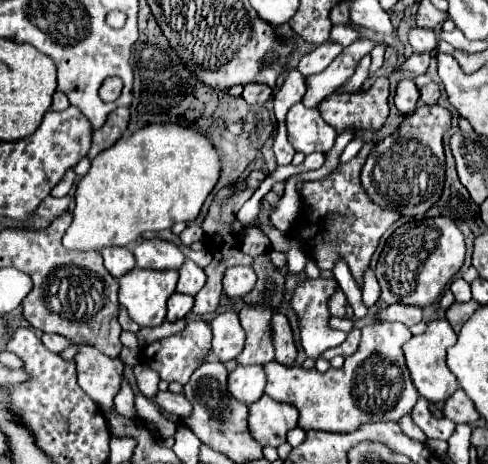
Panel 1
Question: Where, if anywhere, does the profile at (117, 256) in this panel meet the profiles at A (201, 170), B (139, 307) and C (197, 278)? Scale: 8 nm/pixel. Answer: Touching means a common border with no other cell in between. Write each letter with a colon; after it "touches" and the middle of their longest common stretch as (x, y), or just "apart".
A: touches (114, 247)
B: touches (126, 272)
C: apart

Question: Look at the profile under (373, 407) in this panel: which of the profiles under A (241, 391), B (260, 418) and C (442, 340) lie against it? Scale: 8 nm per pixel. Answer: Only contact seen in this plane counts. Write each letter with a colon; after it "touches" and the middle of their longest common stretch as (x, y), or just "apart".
A: touches (266, 379)
B: touches (284, 403)
C: touches (408, 367)

